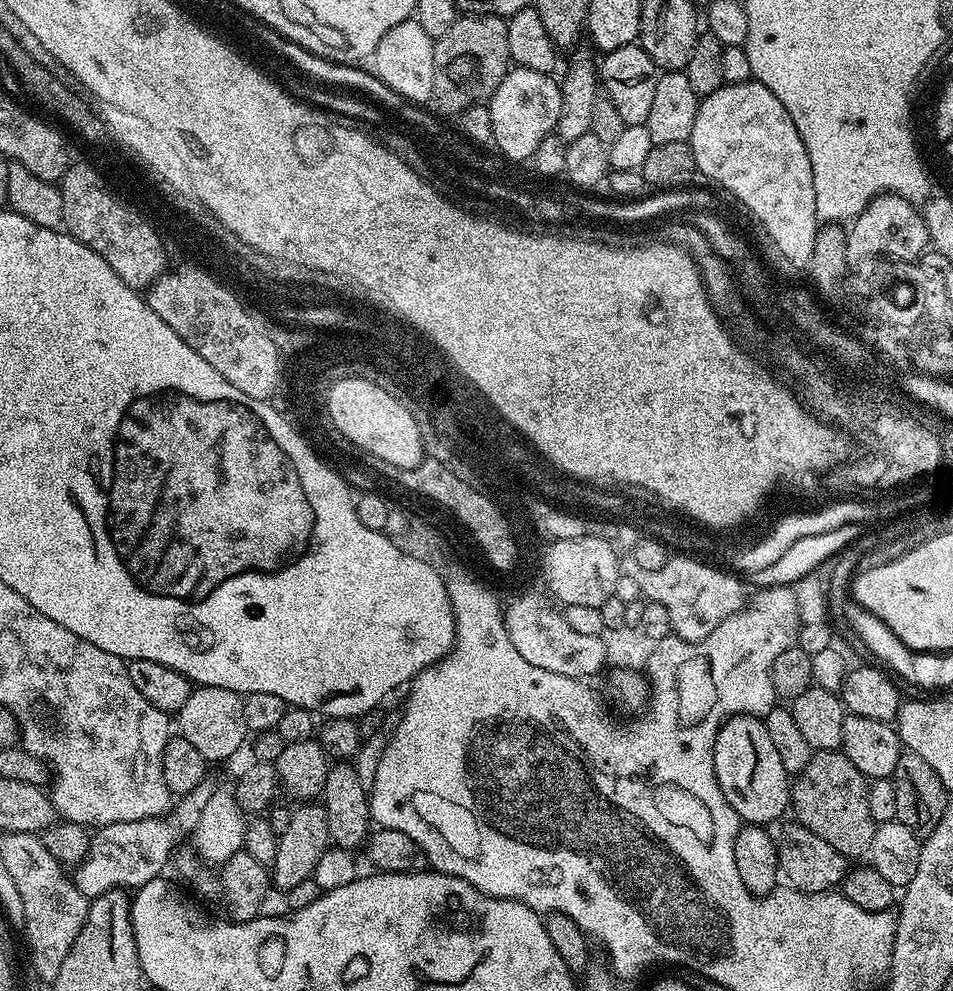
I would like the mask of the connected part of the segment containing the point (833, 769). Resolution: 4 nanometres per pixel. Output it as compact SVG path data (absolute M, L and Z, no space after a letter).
M843 751L816 752L791 781L791 811L796 811L795 819L801 826L830 842L834 850L849 858L867 857L870 838L874 838L876 829L876 824L870 818L870 805L866 802L869 783L868 777L861 774L858 766L854 766Z

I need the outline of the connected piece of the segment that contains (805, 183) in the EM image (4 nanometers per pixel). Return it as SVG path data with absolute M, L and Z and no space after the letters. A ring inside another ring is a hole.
M751 78L746 81L738 81L736 83L721 83L721 88L716 88L707 97L701 99L698 106L698 114L694 118L694 130L692 131L692 139L690 141L693 158L696 163L696 171L700 176L704 175L706 179L713 180L719 187L728 193L734 195L739 194L748 204L752 205L753 218L763 224L768 224L772 235L776 236L777 243L787 252L792 259L802 260L808 255L809 249L814 247L816 234L818 231L818 217L816 215L816 203L814 202L814 174L810 170L810 154L806 154L806 146L802 142L802 134L798 134L798 126L794 126L794 118L790 118L790 114L786 114L786 106L782 106L782 102L778 102L778 98L774 98L774 94L764 84L759 84L756 79Z

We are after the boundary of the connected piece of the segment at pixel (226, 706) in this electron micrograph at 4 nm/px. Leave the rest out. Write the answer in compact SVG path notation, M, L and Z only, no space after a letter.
M196 686L193 687L190 698L186 698L186 706L182 706L178 713L180 719L180 728L178 724L179 735L186 738L186 742L190 742L190 746L194 746L194 750L198 750L198 754L202 754L202 758L206 762L212 760L228 760L240 747L249 739L250 733L246 726L246 718L242 718L242 696L241 693L234 690L226 690L222 686Z

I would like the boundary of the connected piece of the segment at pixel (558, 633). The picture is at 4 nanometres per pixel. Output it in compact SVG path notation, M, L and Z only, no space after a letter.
M547 595L544 596L520 596L512 605L507 605L504 625L510 640L514 642L514 650L518 650L518 654L522 654L530 666L538 666L538 670L550 670L550 674L566 674L566 678L575 680L598 675L608 664L602 636L578 634L570 626L565 613L553 606Z

